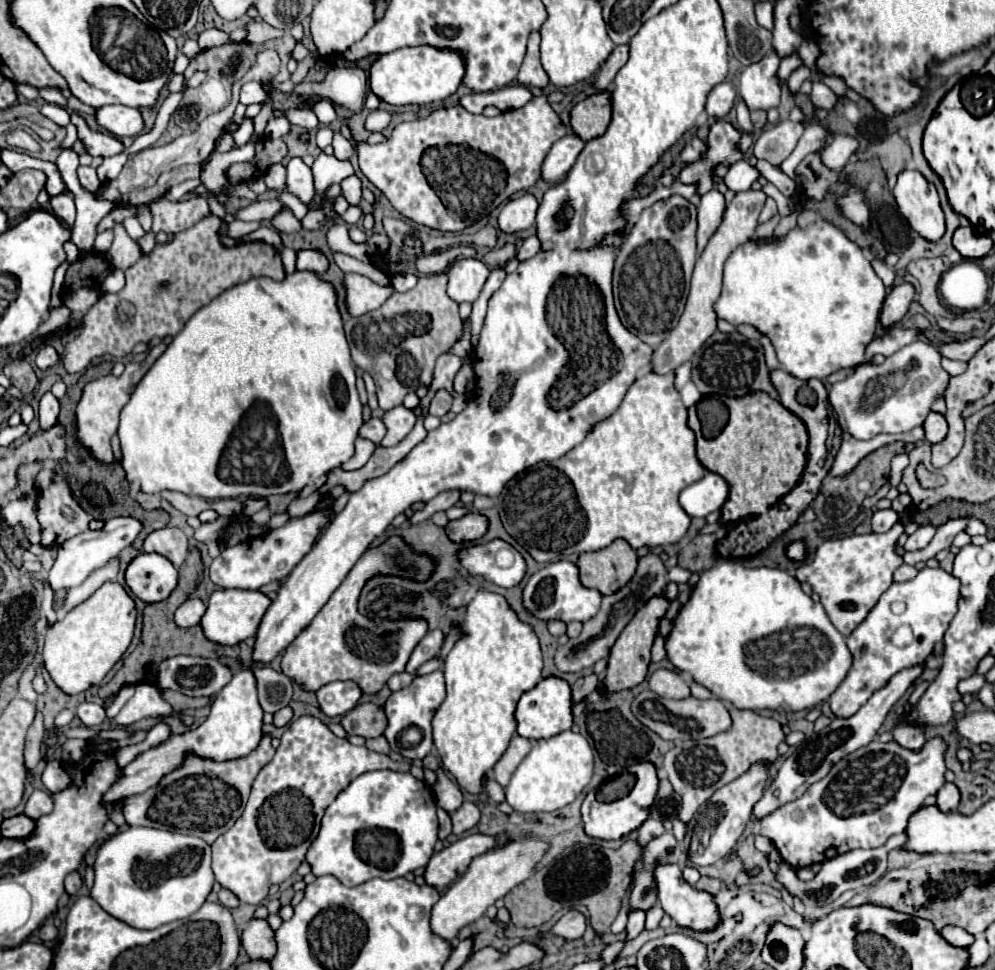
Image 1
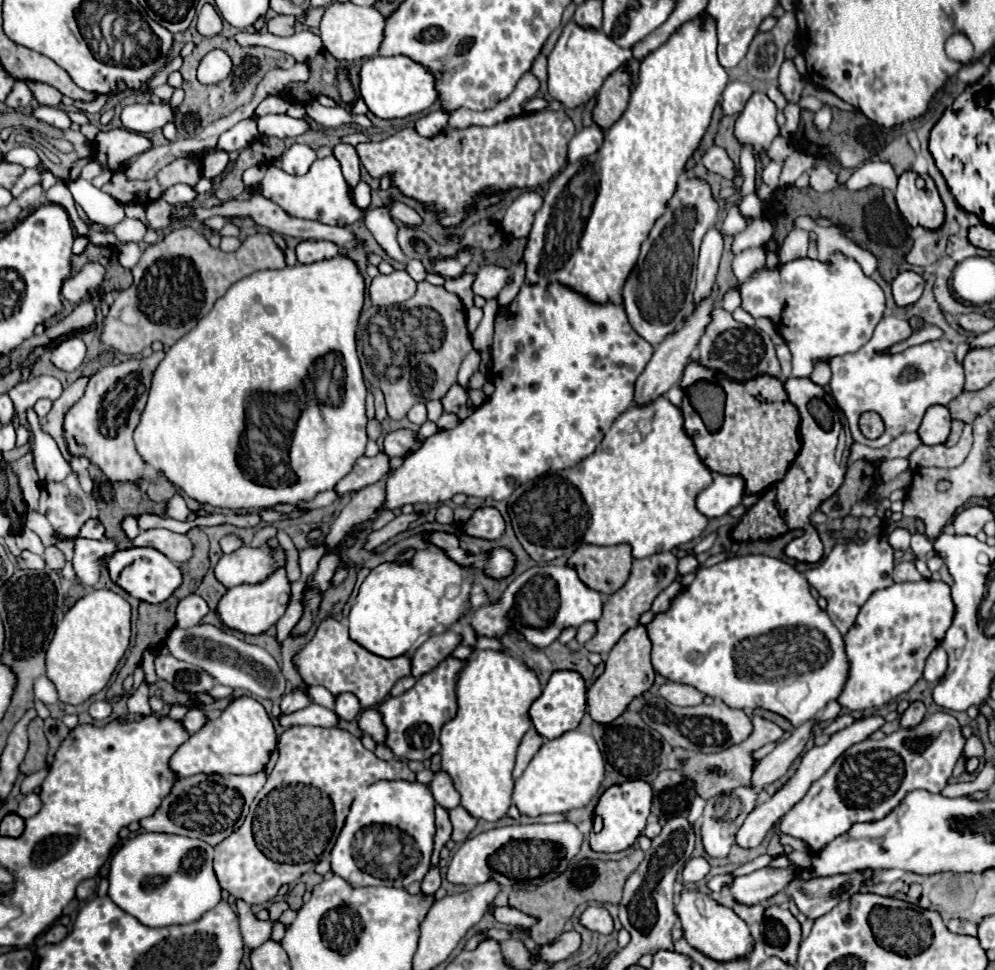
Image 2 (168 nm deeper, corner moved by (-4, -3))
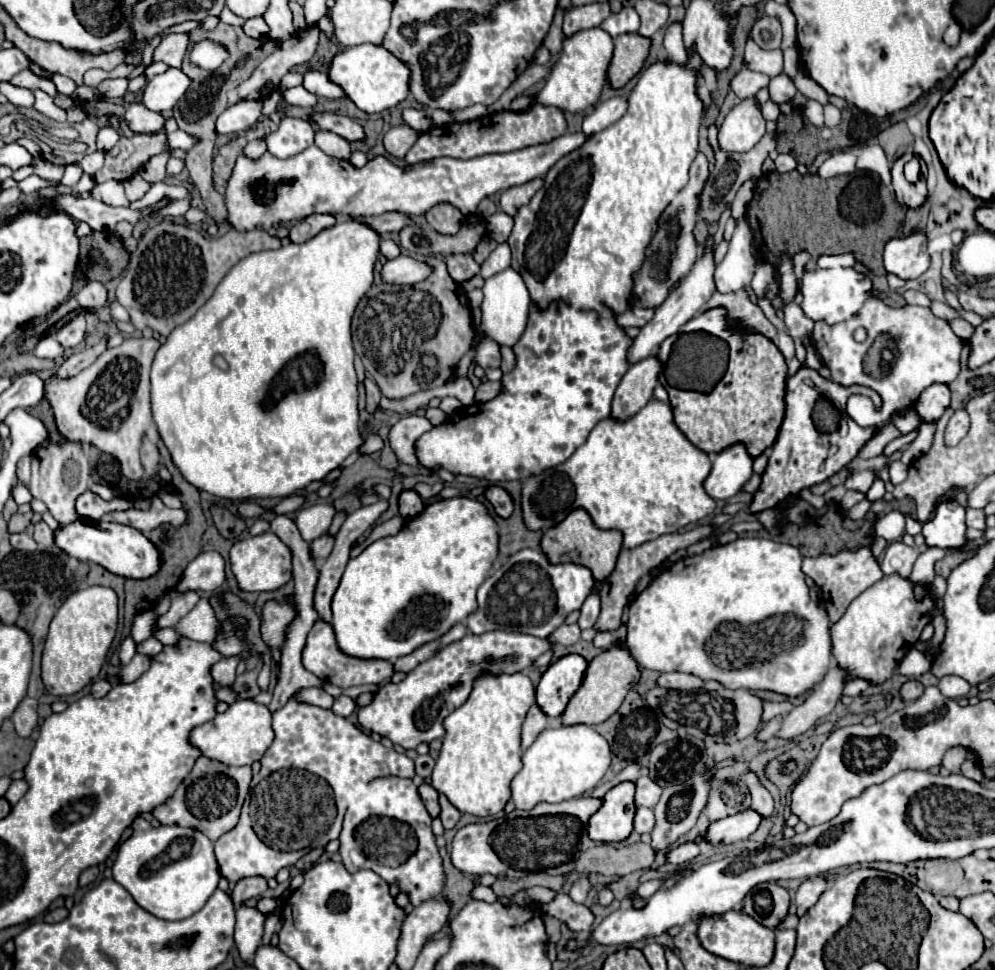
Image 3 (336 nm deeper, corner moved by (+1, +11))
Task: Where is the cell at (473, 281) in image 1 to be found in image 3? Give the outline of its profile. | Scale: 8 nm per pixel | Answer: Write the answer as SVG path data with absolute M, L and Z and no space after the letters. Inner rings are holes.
M499 243L495 247L495 251L481 263L481 277L483 279L489 279L493 277L495 273L507 269L511 265L511 251L509 251L509 245L507 243Z

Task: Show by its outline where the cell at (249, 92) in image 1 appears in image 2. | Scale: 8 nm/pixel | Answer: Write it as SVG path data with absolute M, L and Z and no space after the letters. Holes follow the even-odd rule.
M264 115L264 117L256 117L256 123L262 135L274 135L280 139L298 137L304 131L308 131L306 119L292 119L288 115Z

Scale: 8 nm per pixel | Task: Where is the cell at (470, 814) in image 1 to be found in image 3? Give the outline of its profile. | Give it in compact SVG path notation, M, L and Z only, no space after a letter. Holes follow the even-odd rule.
M439 795L439 803L441 803L441 821L445 829L453 829L457 825L457 821L461 819L461 813L457 807L451 805L451 801L445 795Z

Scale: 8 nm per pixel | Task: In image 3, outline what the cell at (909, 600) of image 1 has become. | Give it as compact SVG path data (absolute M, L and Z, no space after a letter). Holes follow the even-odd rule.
M897 573L885 575L875 585L865 589L847 607L845 615L833 623L833 657L839 669L845 671L845 681L865 679L871 685L881 685L893 677L899 661L913 647L935 611L935 597L929 585L915 583Z

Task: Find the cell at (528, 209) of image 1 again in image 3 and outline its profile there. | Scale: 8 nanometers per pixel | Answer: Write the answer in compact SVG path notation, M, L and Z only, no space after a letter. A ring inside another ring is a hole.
M531 179L531 181L527 181L527 183L523 183L523 185L509 187L509 189L503 191L503 195L501 195L501 209L503 209L507 215L515 217L515 213L519 211L519 207L527 205L529 199L535 195L535 191L537 191L541 185L543 185L541 179Z

